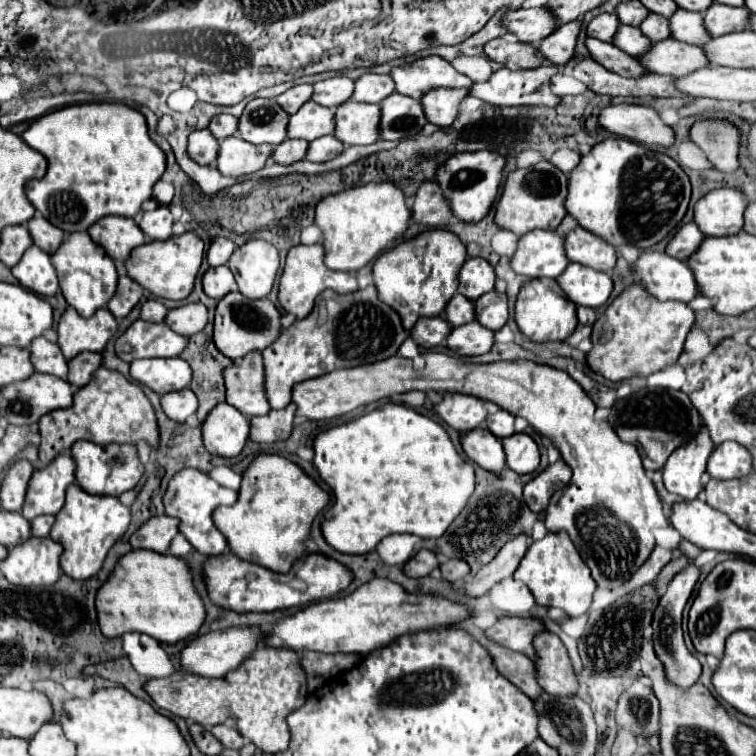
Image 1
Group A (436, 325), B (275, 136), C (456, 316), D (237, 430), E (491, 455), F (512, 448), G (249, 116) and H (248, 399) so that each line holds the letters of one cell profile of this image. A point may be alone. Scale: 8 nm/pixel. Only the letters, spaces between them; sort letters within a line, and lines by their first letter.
A
B G
C
D
E
F
H

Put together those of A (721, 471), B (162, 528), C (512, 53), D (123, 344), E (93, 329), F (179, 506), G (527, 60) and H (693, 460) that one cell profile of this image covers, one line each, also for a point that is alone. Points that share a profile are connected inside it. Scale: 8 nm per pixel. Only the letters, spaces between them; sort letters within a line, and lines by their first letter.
A
B
C G
D
E
F
H

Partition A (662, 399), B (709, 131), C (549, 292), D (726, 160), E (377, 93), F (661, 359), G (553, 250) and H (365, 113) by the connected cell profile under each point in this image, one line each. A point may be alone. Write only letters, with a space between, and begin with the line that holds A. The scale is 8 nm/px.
A
B D
C
E
F
G
H

